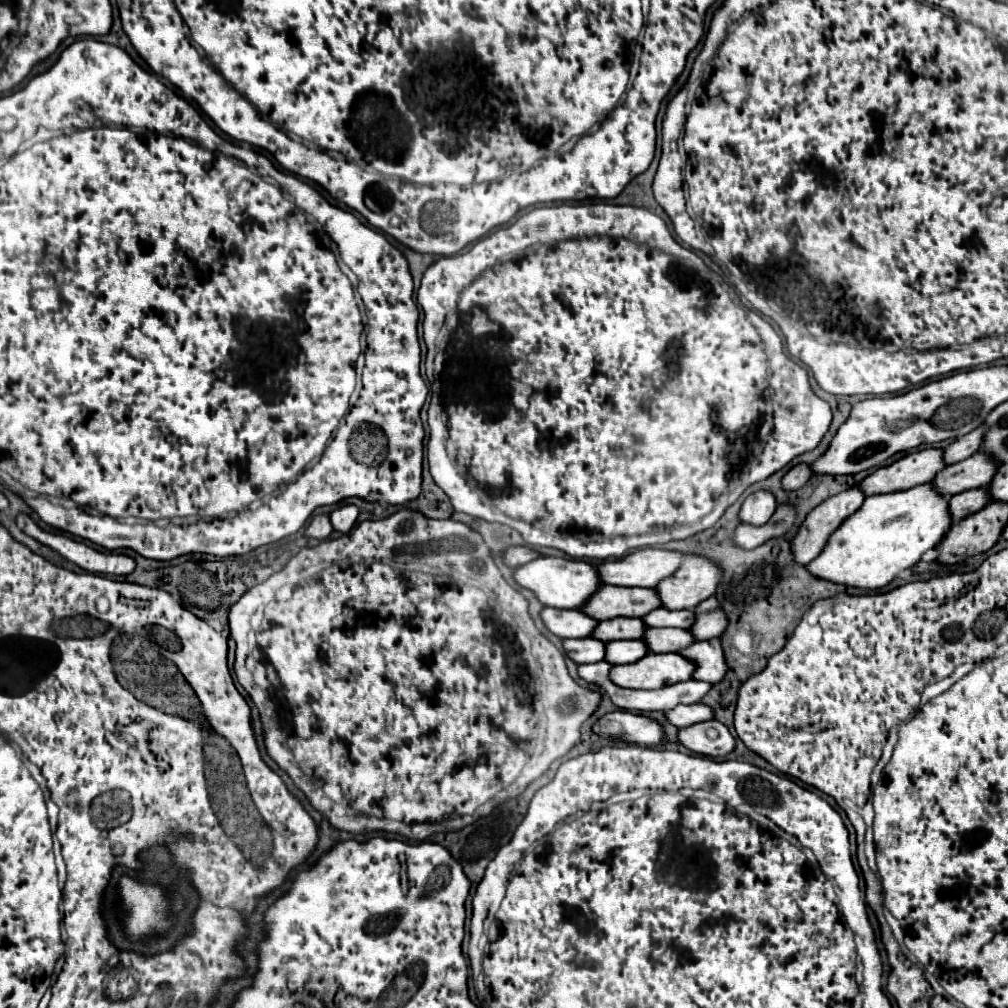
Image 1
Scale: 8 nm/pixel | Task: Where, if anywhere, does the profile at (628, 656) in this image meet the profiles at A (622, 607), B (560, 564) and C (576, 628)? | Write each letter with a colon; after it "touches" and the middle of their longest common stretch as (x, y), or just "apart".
A: apart
B: apart
C: apart

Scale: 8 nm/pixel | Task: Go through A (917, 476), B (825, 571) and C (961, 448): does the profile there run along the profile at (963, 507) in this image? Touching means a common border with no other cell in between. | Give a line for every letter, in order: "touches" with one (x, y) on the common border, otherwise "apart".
A: apart
B: touches (950, 509)
C: apart

